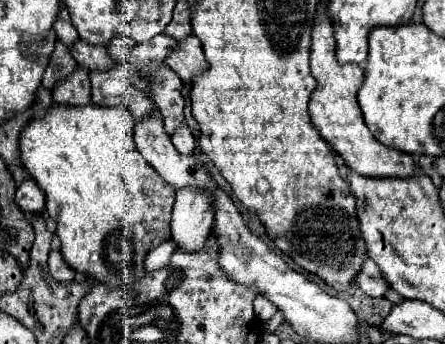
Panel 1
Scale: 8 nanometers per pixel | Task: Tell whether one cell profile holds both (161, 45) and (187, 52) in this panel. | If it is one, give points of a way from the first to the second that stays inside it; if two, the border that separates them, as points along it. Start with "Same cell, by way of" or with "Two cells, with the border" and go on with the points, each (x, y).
Two cells, with the border (178, 41), (178, 48), (175, 48), (171, 56), (169, 56), (168, 63), (171, 65), (171, 68), (181, 77), (181, 80), (184, 82), (184, 84)

